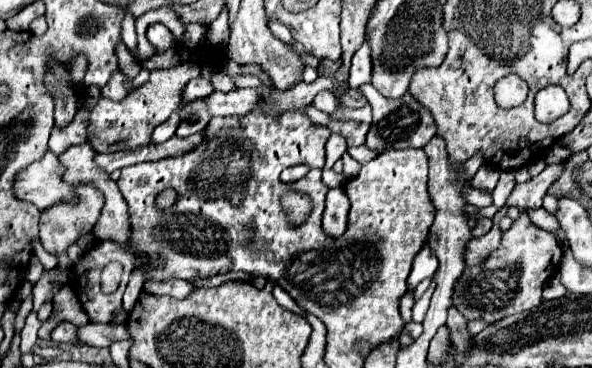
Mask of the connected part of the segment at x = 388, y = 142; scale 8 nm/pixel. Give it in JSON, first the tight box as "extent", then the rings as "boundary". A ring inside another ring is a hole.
{"extent":[358,84,436,154],"boundary":[[[362,84],[358,88],[372,106],[372,124],[366,136],[366,146],[378,154],[386,150],[406,150],[406,148],[424,148],[432,136],[436,136],[436,122],[432,120],[432,112],[420,104],[410,92],[402,98],[384,98],[372,84]]]}

